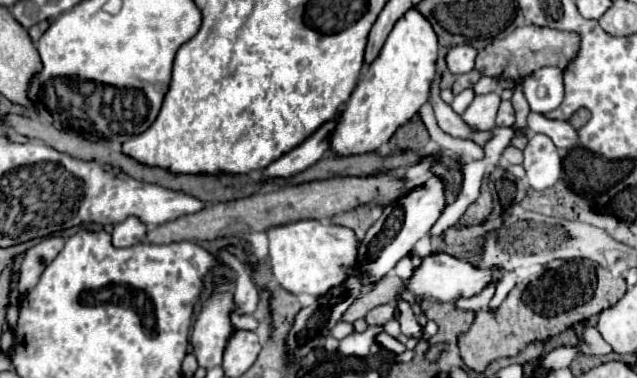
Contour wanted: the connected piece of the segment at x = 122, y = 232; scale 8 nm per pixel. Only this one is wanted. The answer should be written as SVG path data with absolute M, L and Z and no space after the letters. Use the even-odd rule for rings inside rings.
M131 216L131 218L123 220L123 222L119 222L119 224L113 228L113 234L111 234L111 236L113 236L113 246L117 246L117 248L127 248L127 246L139 244L139 242L145 240L145 236L147 236L147 226L145 226L139 218Z

